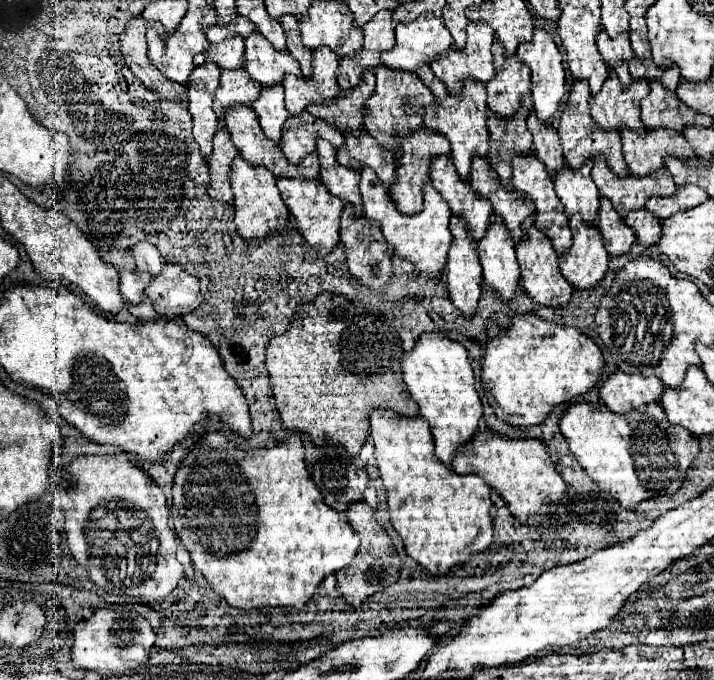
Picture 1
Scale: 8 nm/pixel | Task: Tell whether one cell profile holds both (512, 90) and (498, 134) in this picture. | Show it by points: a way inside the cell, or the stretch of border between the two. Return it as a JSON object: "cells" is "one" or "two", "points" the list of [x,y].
{"cells":"two","points":[[489,110],[498,114],[501,118],[509,119],[521,107],[520,101],[522,97],[530,94]]}

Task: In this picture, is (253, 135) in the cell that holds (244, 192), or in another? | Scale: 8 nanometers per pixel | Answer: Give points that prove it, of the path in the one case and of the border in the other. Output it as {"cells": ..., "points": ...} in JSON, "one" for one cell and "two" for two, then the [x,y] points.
{"cells":"two","points":[[238,155],[241,155],[251,164],[265,166],[265,168],[273,172],[276,178]]}

